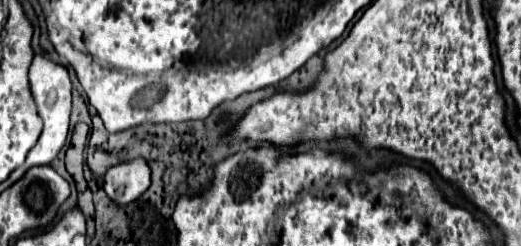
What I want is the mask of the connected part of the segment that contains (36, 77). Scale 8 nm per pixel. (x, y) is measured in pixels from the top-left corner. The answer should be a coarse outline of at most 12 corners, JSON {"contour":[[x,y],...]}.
{"contour":[[35,55],[29,67],[43,119],[25,169],[49,165],[67,139],[71,81],[65,67]]}

